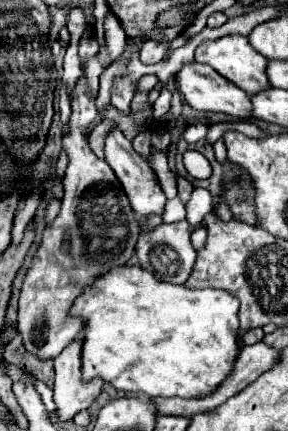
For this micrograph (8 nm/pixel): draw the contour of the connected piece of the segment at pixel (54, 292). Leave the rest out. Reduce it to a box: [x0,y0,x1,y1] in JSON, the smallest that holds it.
[17,74,137,360]

